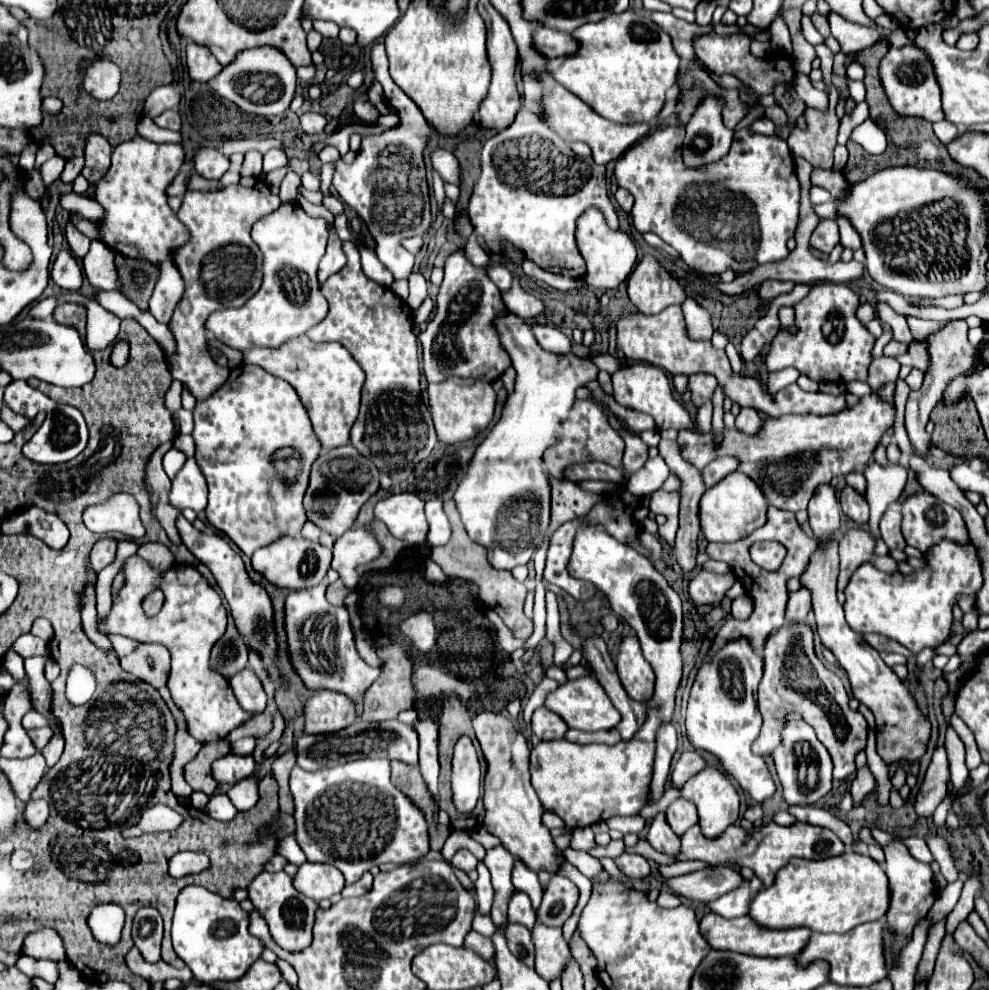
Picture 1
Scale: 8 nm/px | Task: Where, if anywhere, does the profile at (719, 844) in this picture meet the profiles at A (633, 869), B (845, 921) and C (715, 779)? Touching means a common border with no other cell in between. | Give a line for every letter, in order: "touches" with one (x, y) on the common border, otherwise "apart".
A: touches (637, 853)
B: touches (803, 858)
C: touches (715, 835)

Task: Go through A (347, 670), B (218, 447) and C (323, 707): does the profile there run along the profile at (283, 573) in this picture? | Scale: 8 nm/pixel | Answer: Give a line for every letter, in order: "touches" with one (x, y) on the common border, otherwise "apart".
A: touches (307, 587)
B: touches (275, 539)
C: apart

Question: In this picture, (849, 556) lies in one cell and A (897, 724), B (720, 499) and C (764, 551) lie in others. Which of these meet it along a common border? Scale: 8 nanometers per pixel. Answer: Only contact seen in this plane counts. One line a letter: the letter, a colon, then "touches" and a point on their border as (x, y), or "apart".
A: touches (839, 563)
B: apart
C: apart

